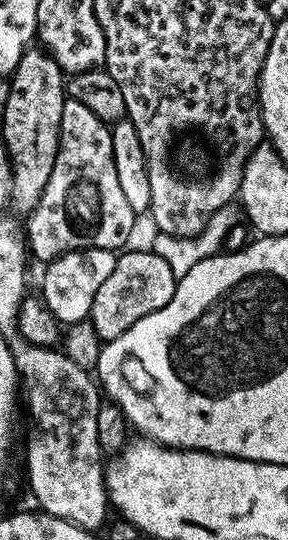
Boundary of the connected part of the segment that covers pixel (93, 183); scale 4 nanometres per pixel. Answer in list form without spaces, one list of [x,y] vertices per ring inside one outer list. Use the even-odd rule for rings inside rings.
[[[68,98],[65,101],[60,125],[60,147],[58,156],[54,160],[54,172],[50,172],[50,180],[46,180],[46,188],[42,196],[27,218],[26,246],[31,257],[35,261],[37,258],[40,264],[53,262],[58,256],[75,250],[102,248],[119,251],[129,245],[128,237],[131,236],[132,229],[138,222],[138,215],[130,208],[122,187],[118,185],[118,172],[114,169],[111,129],[101,118],[94,116],[94,112],[86,108],[86,104],[78,104],[78,100]]]

